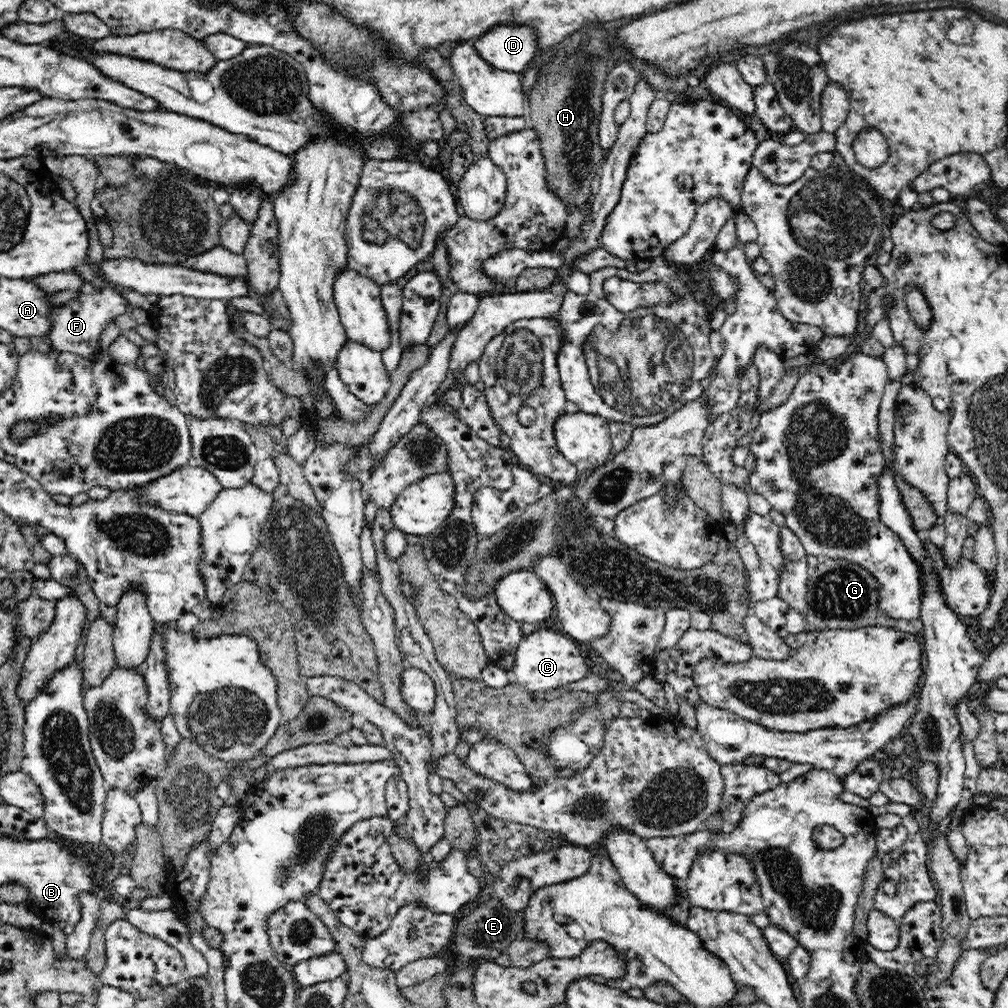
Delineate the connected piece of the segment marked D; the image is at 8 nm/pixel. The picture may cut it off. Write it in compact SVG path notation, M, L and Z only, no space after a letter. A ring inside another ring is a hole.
M498 23L472 43L476 52L498 70L523 73L539 52L535 27L523 23Z

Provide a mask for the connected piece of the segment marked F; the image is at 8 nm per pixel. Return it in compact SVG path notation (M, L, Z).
M90 283L80 288L80 296L67 305L60 305L52 310L52 332L46 336L49 346L64 353L92 359L97 350L101 350L100 336L110 322L118 316L128 313L129 302L117 289L96 289Z

